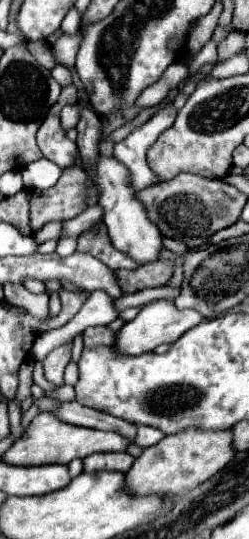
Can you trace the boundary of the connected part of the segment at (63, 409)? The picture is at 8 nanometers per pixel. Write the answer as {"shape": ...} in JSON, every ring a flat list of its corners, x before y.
{"shape":[[59,401,57,409,53,411,53,415,65,423,71,425,81,425,81,427,91,427,91,429,107,429,107,431,117,431,127,439,135,439,135,431,137,427,133,423,127,423,123,419,115,419,113,415,101,413,97,409,91,407,83,407,77,401]]}

